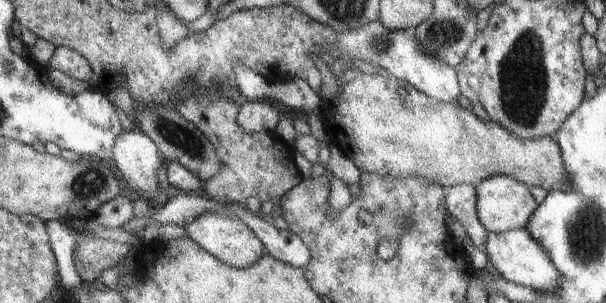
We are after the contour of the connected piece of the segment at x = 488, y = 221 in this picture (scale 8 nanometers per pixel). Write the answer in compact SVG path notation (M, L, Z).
M493 176L491 180L483 180L483 184L477 186L477 220L489 234L503 234L527 228L531 216L539 210L529 190L531 190L529 186L513 182L507 176Z

